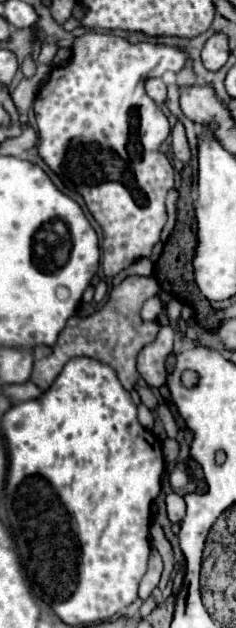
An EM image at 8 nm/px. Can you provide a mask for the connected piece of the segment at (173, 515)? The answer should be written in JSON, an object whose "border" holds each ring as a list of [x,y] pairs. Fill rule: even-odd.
{"border":[[[168,494],[166,496],[166,514],[168,514],[168,520],[172,524],[178,524],[182,520],[182,516],[186,514],[186,506],[184,506],[184,498],[178,496],[178,494]]]}

